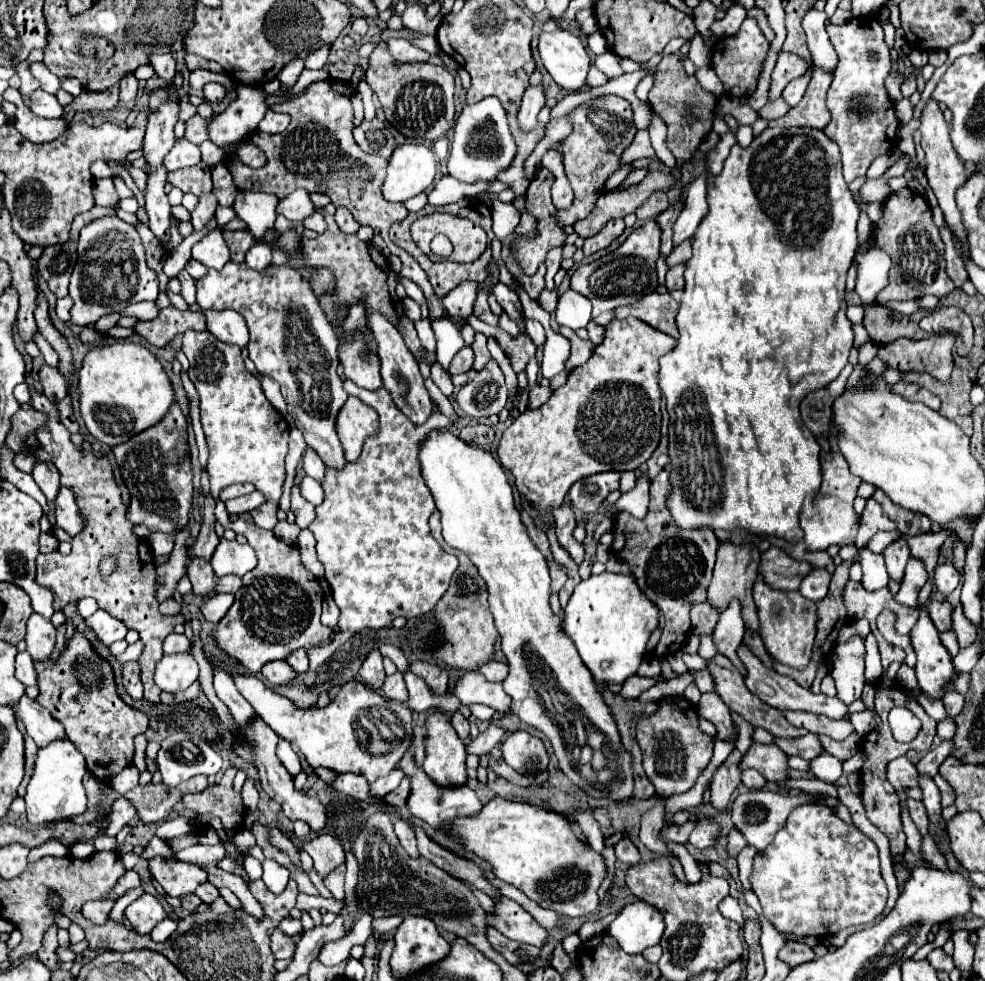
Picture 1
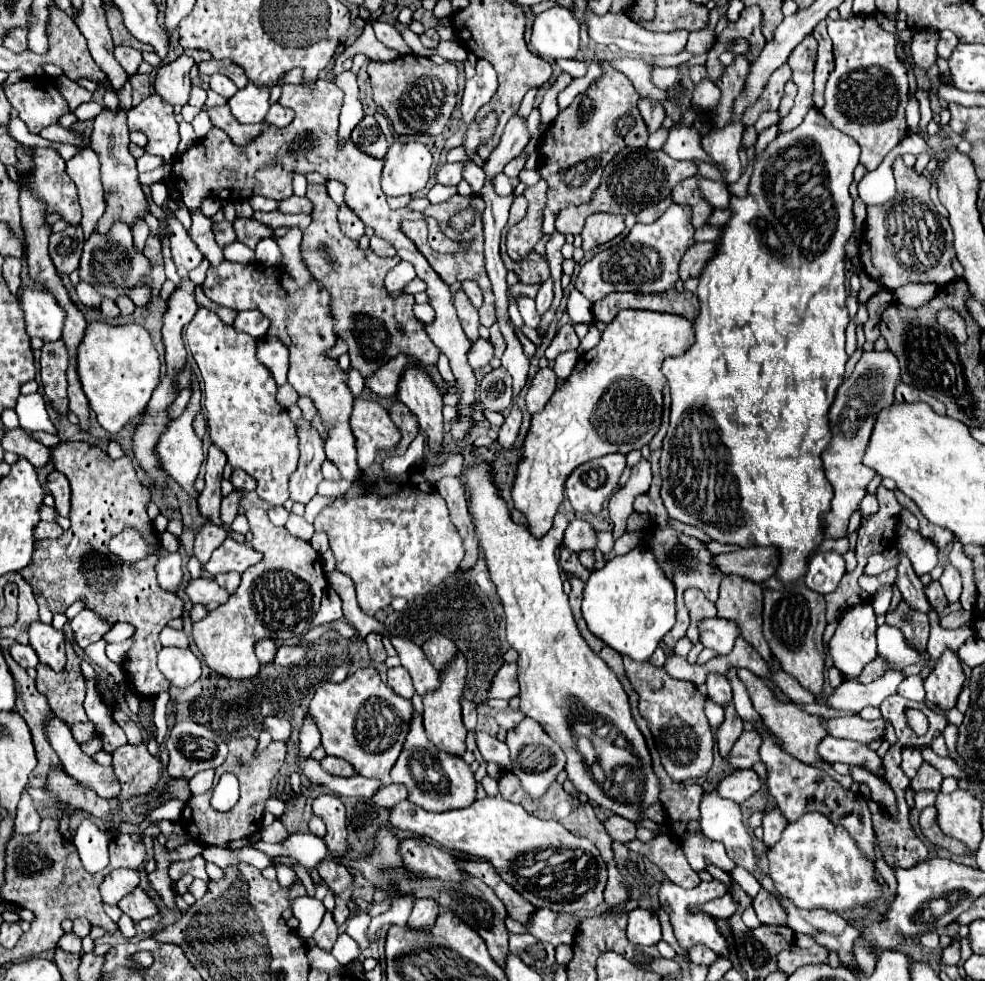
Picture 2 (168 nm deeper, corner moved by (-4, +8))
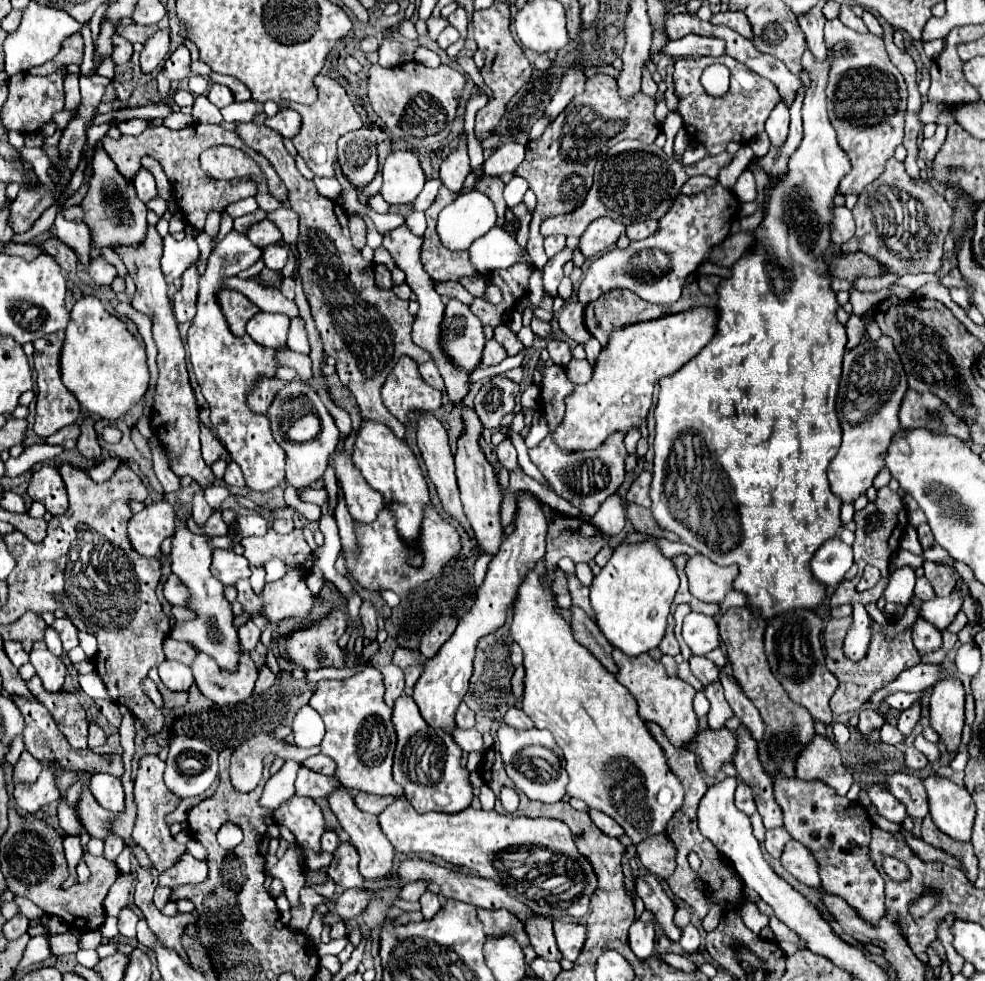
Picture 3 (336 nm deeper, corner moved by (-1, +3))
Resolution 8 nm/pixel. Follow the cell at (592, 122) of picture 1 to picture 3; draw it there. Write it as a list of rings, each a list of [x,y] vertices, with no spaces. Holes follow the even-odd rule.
[[[596,72],[586,80],[586,90],[572,98],[570,106],[566,106],[554,122],[544,130],[538,140],[528,142],[526,146],[526,160],[518,166],[516,174],[526,178],[530,190],[538,198],[538,206],[534,210],[534,220],[530,224],[530,234],[526,252],[530,254],[532,262],[542,268],[548,258],[544,254],[544,237],[540,234],[540,224],[554,216],[566,214],[582,206],[590,186],[596,160],[610,150],[610,146],[618,144],[626,138],[636,138],[646,144],[652,144],[660,132],[658,120],[654,118],[656,100],[638,92],[630,100],[620,98],[616,78],[606,72]]]

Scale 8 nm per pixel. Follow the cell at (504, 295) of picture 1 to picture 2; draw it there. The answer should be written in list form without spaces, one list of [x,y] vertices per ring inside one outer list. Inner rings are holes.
[[[521,297],[521,299],[517,301],[517,307],[519,307],[519,311],[521,311],[521,317],[523,317],[525,325],[537,329],[539,323],[541,323],[541,315],[539,315],[537,309],[535,309],[535,301],[529,299],[529,297]]]

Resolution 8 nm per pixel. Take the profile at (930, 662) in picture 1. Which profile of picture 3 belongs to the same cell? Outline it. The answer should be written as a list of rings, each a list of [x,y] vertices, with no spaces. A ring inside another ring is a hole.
[[[948,676],[932,688],[930,722],[948,750],[958,750],[964,726],[964,688],[956,676]]]

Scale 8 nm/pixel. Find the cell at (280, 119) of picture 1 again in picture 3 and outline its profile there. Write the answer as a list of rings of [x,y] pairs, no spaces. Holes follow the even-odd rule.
[[[280,110],[276,116],[266,118],[266,126],[280,132],[284,138],[292,138],[300,126],[300,114],[294,110]]]

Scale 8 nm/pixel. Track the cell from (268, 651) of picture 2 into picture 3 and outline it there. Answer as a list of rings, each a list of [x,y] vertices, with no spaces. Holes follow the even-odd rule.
[[[248,622],[248,626],[242,626],[242,630],[238,630],[238,638],[240,638],[242,650],[254,652],[260,642],[260,630],[256,628],[254,622]]]

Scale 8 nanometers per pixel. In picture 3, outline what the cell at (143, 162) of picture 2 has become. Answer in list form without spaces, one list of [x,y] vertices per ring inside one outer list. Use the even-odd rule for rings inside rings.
[[[140,166],[140,170],[136,172],[136,176],[134,176],[134,188],[136,188],[136,192],[140,194],[140,198],[148,198],[146,194],[154,194],[156,192],[156,182],[154,182],[154,176],[152,176],[152,172],[148,170],[148,168],[144,168],[144,166]]]

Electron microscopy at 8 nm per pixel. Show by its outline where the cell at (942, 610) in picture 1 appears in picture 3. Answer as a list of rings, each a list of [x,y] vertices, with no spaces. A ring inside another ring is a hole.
[[[918,578],[918,580],[916,580],[914,594],[916,594],[922,602],[928,602],[928,600],[934,600],[934,598],[936,598],[936,594],[934,594],[934,590],[932,590],[932,586],[930,586],[930,582],[928,582],[926,578]]]

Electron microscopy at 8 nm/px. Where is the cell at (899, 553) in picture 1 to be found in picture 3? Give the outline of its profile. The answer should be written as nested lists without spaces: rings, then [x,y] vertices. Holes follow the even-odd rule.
[[[912,596],[910,606],[914,606],[914,608],[918,610],[916,622],[914,622],[914,626],[912,626],[912,640],[914,640],[914,646],[920,650],[920,654],[926,654],[926,652],[938,650],[938,648],[940,648],[940,644],[942,644],[940,630],[938,630],[938,628],[934,628],[934,626],[924,618],[924,616],[920,616],[922,600],[918,600],[916,596]]]

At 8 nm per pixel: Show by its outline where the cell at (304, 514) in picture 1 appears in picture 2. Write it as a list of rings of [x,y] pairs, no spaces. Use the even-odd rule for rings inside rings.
[[[297,403],[291,405],[287,411],[289,411],[291,421],[297,427],[299,449],[301,449],[297,471],[289,479],[289,491],[291,491],[293,501],[309,503],[309,499],[317,493],[319,483],[323,481],[323,475],[321,475],[321,465],[325,461],[323,437],[311,425],[311,421],[303,419],[303,413]]]

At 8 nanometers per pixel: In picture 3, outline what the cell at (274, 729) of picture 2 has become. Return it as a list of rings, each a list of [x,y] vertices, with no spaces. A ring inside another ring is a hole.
[[[300,766],[296,778],[296,794],[310,798],[328,798],[338,790],[346,790],[350,796],[358,794],[358,790],[344,786],[336,776],[324,776],[314,770],[308,770],[306,766]]]

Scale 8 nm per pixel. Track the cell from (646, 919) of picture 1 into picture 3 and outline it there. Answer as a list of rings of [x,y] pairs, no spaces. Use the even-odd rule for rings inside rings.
[[[636,920],[630,926],[630,948],[638,958],[648,960],[654,954],[654,940],[656,940],[656,932],[652,922]]]

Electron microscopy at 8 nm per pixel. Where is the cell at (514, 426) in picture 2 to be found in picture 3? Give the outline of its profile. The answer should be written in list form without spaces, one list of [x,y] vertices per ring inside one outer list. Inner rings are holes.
[[[508,436],[496,446],[496,454],[498,454],[498,460],[502,462],[502,466],[506,470],[514,470],[518,466],[518,462],[516,462],[516,448],[514,448],[514,444],[512,444],[512,440]]]

